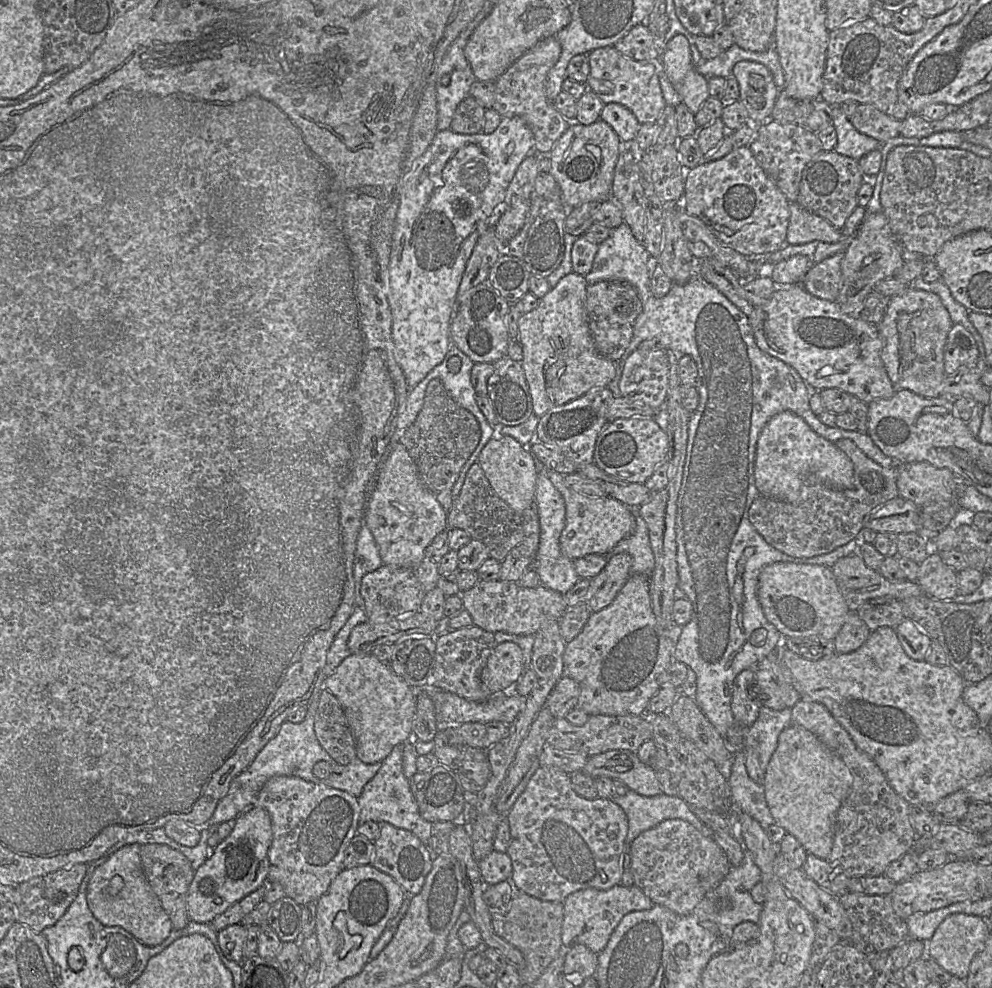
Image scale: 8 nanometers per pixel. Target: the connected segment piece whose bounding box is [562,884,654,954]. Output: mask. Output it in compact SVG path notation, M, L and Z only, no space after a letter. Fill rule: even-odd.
M618 884L607 890L595 888L578 890L567 896L563 902L562 946L566 950L575 944L583 944L599 954L626 914L649 910L653 905L652 900L635 885L625 887Z

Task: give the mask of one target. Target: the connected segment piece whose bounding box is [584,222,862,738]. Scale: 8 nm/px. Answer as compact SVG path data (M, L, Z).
M623 222L611 229L609 237L598 245L592 269L584 277L588 285L600 281L627 282L635 289L642 304L642 311L633 326L631 342L622 357L614 361L616 376L607 385L614 397L621 395L618 383L625 360L647 339L664 336L667 339L667 350L671 354L689 355L697 365L695 386L699 394L699 404L689 421L686 461L676 512L679 594L692 603L693 617L677 632L673 659L683 662L695 672L697 691L694 700L715 729L725 738L728 730L736 724L731 708L734 679L744 669L754 668L777 646L782 645L783 641L779 631L766 619L758 600L758 577L762 568L776 562L831 568L838 559L859 553L862 540L853 539L824 555L795 558L770 546L754 529L749 521L748 511L760 495L755 485L754 465L758 438L767 422L780 412L792 411L825 439L835 443L838 437L824 436L824 432L828 432L825 429L828 428L821 424L823 422L820 417L811 409L810 396L818 390L810 388L792 366L761 350L756 343L748 316L700 274L695 272L687 283L673 284L665 296L655 297L651 291L651 277L657 262L658 260L646 251L643 243L636 240L630 227Z

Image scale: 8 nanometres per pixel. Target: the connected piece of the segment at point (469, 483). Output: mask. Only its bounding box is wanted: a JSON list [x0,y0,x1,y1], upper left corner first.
[447,463,524,562]

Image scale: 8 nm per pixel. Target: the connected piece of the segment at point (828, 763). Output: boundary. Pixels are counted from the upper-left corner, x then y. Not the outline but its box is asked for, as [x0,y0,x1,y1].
[764,723,853,860]

